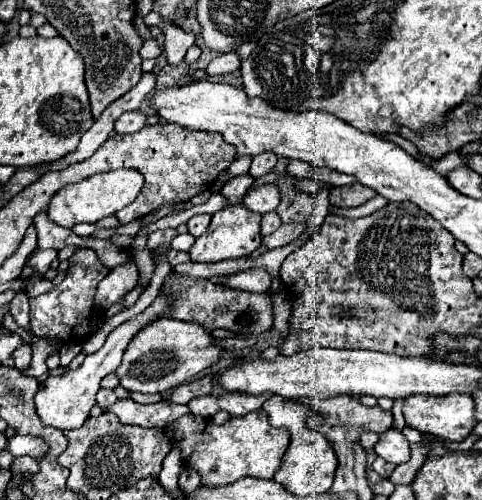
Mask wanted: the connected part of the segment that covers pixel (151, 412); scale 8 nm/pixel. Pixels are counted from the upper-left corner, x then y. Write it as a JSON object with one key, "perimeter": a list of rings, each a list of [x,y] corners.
{"perimeter":[[[118,399],[112,407],[108,407],[122,423],[140,425],[140,427],[170,427],[182,415],[188,415],[190,409],[186,405],[174,405],[170,401],[160,401],[154,405],[140,405],[132,399]]]}

